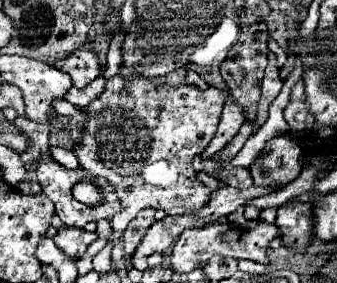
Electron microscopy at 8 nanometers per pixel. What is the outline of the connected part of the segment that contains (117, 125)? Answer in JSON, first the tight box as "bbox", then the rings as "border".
{"bbox":[73,67,225,245],"border":[[[185,67],[159,79],[115,75],[107,79],[101,97],[83,109],[87,119],[73,153],[81,169],[105,177],[123,201],[123,211],[111,219],[111,245],[121,239],[127,223],[141,209],[153,207],[163,209],[167,215],[183,215],[199,211],[209,201],[211,191],[197,179],[191,163],[193,157],[211,143],[223,111],[225,95],[215,87],[199,91],[197,87],[183,85],[185,75]]]}

